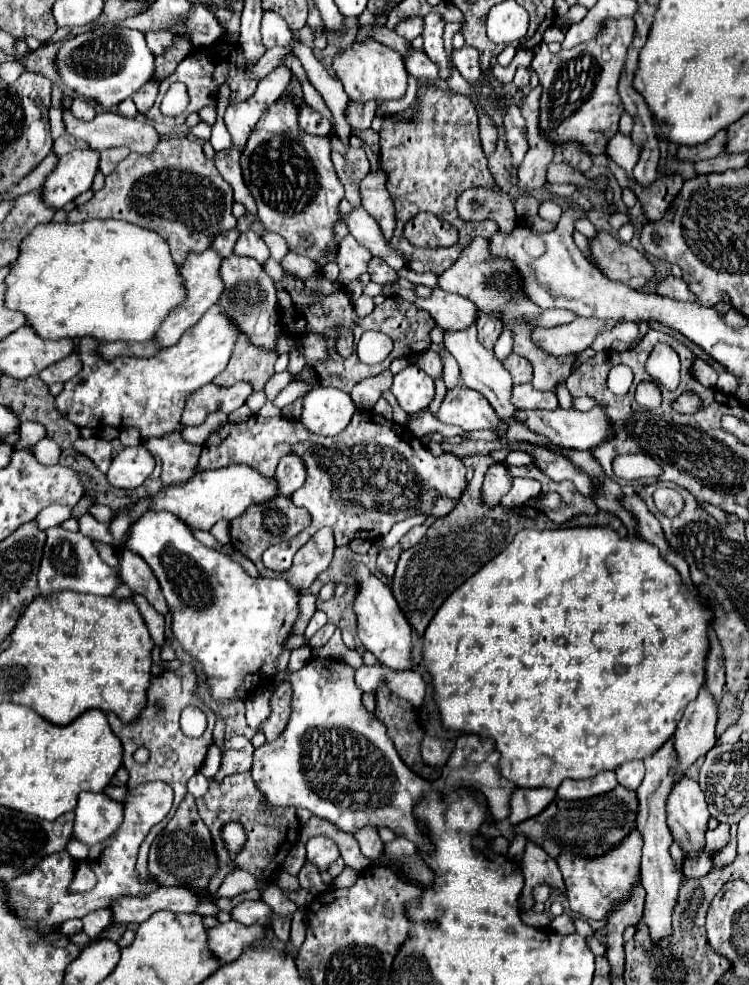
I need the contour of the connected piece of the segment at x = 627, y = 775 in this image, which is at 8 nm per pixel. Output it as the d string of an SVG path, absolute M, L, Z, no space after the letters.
M631 761L631 763L623 763L615 773L617 773L619 785L629 787L629 789L635 791L639 787L641 779L643 779L645 767L643 767L643 761Z

